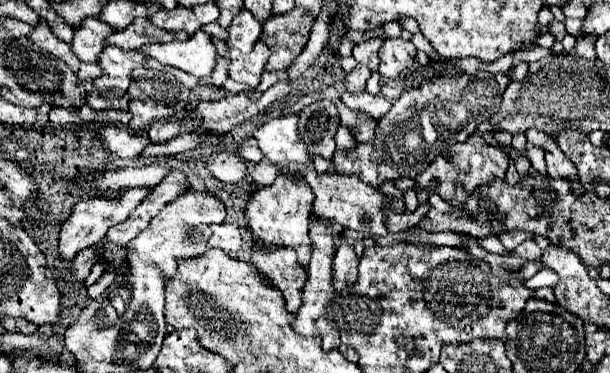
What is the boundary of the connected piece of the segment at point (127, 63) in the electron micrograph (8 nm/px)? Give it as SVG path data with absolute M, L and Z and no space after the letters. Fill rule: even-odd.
M105 46L105 50L99 56L99 66L103 74L93 80L95 88L107 90L107 88L129 88L129 76L137 66L143 66L145 54L141 52L123 52L119 46Z

